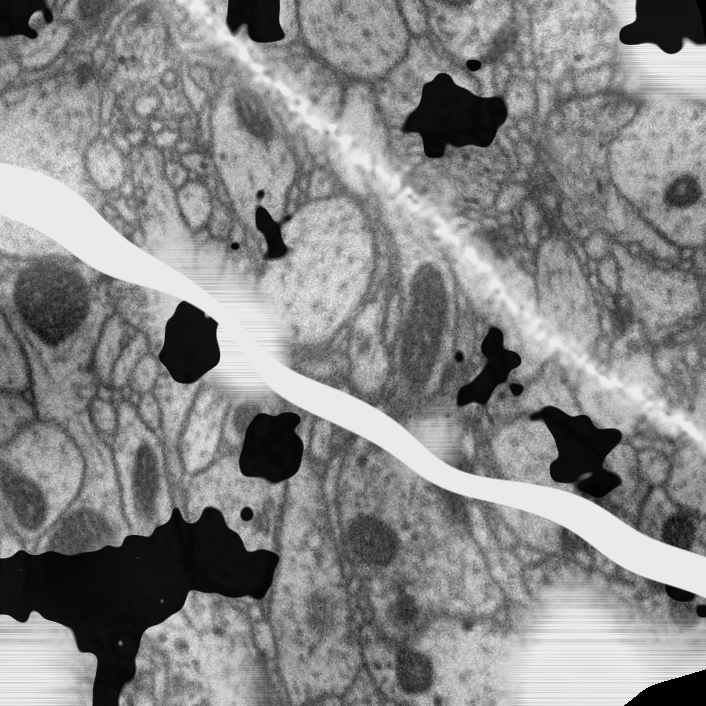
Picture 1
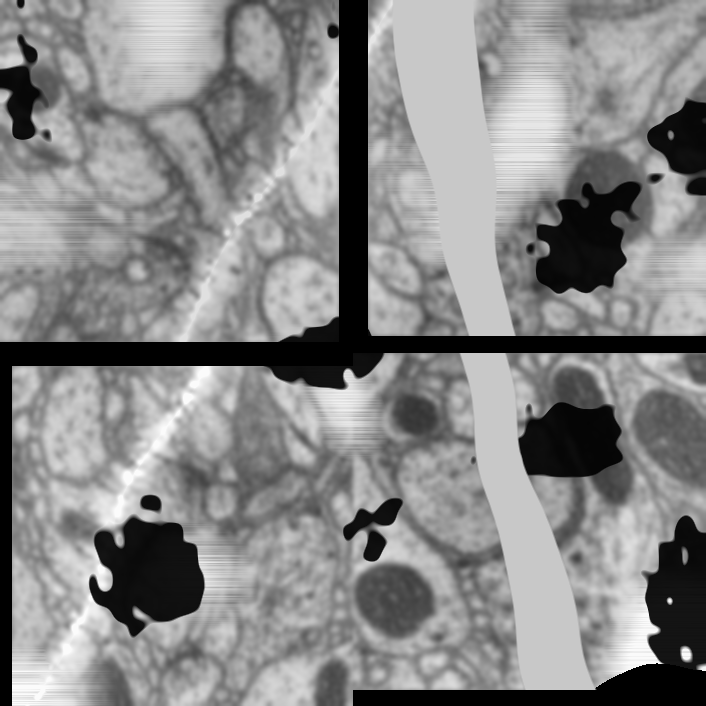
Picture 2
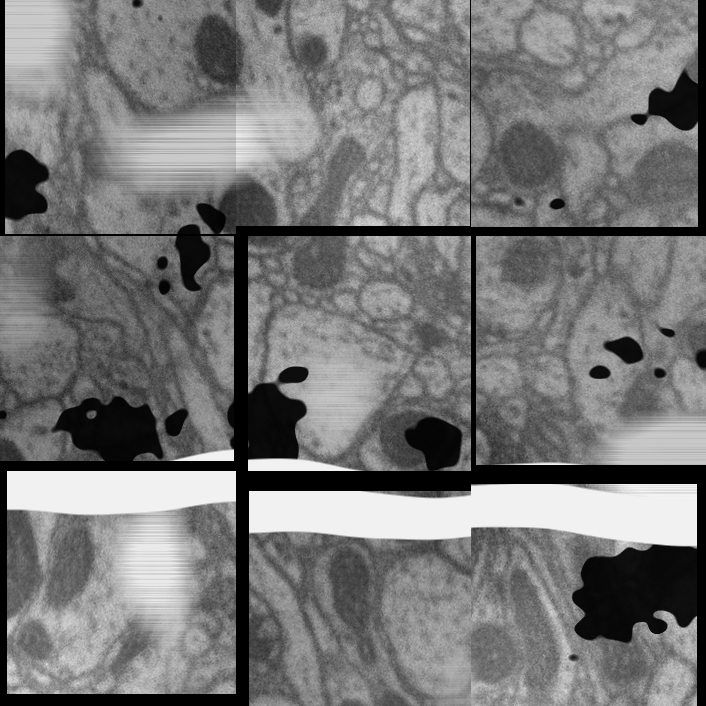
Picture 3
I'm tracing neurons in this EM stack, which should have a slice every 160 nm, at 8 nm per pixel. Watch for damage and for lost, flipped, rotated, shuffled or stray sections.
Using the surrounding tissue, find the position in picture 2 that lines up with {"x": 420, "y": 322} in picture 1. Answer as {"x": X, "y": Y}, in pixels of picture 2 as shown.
{"x": 264, "y": 443}

